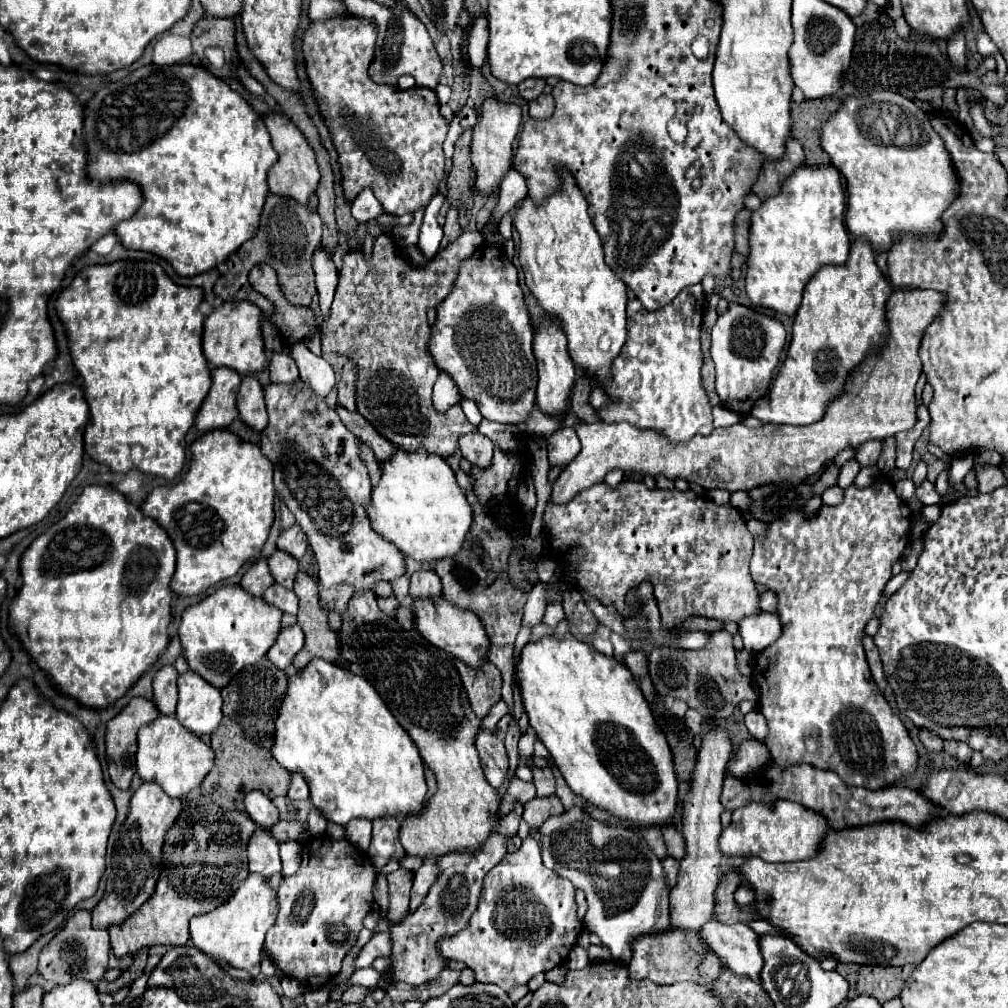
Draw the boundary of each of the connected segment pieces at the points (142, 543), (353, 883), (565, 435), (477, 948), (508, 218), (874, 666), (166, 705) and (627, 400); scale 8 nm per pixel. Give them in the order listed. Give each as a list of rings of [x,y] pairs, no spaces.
[[[89,485],[83,489],[79,499],[73,503],[69,513],[59,523],[49,527],[41,537],[37,537],[29,545],[29,549],[23,553],[23,557],[21,557],[23,587],[9,607],[11,629],[19,635],[23,647],[37,661],[37,665],[55,679],[55,683],[61,687],[63,693],[71,695],[73,699],[77,699],[85,707],[103,709],[109,703],[123,697],[125,691],[159,659],[159,655],[169,645],[171,599],[173,599],[173,591],[171,591],[169,583],[171,583],[171,577],[175,573],[175,559],[177,559],[177,551],[173,547],[173,541],[169,539],[169,535],[165,535],[165,529],[161,529],[161,525],[155,523],[155,519],[145,517],[143,511],[137,505],[133,505],[131,501],[127,501],[127,497],[121,495],[117,489],[103,487],[103,485]]]
[[[321,835],[311,837],[303,847],[299,871],[283,877],[277,891],[279,915],[267,931],[265,953],[289,979],[299,981],[303,987],[317,987],[329,983],[341,971],[343,957],[355,945],[363,919],[373,907],[377,873],[371,861],[347,839],[335,841]]]
[[[563,427],[549,437],[549,467],[567,465],[581,449],[575,429]]]
[[[527,837],[515,853],[507,853],[505,859],[501,859],[501,863],[497,863],[487,873],[479,907],[471,915],[467,929],[459,931],[449,939],[443,939],[439,943],[439,951],[445,959],[463,961],[469,969],[473,969],[477,981],[493,983],[503,991],[509,991],[517,985],[527,985],[537,973],[547,973],[553,967],[561,965],[573,949],[581,931],[583,923],[577,917],[573,883],[561,879],[555,871],[547,869],[541,859],[539,843],[533,837]]]
[[[515,205],[511,211],[506,213],[499,224],[499,231],[505,237],[505,240],[509,240],[512,237],[512,229],[513,229],[513,216],[520,208],[519,205]]]
[[[865,637],[863,639],[863,647],[865,647],[865,653],[867,653],[867,663],[869,663],[869,669],[873,673],[873,679],[877,683],[877,687],[881,691],[885,691],[887,687],[887,679],[883,675],[883,665],[881,665],[881,659],[879,659],[879,651],[877,651],[877,645],[873,643],[873,637]]]
[[[167,665],[163,669],[157,671],[155,679],[153,679],[153,701],[157,705],[157,709],[163,715],[173,715],[175,707],[177,707],[177,669],[173,665]]]
[[[701,285],[685,287],[671,305],[661,307],[657,313],[649,313],[643,309],[639,299],[627,303],[627,321],[629,325],[637,325],[639,331],[627,333],[627,343],[621,349],[621,355],[613,363],[613,383],[605,387],[605,391],[615,399],[613,405],[607,409],[599,409],[599,415],[605,423],[633,423],[637,429],[643,431],[657,431],[671,443],[685,443],[695,435],[709,435],[713,433],[713,417],[711,417],[711,403],[701,385],[701,367],[703,367],[703,353],[701,353],[701,319],[703,319],[705,295]]]

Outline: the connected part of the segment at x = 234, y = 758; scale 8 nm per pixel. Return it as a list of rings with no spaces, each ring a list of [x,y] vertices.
[[[261,659],[259,665],[251,665],[241,669],[223,689],[223,721],[217,727],[215,733],[211,733],[211,747],[215,751],[215,767],[209,771],[201,785],[201,793],[209,795],[221,809],[233,809],[233,811],[243,811],[243,799],[249,791],[263,791],[269,799],[275,799],[279,795],[287,795],[289,783],[291,783],[291,773],[285,771],[277,759],[273,759],[271,747],[275,743],[275,719],[279,715],[279,707],[285,699],[287,693],[287,683],[289,677],[283,669],[275,667],[269,659]]]

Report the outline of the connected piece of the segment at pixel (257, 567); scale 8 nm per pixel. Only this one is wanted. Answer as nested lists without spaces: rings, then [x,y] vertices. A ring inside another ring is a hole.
[[[259,559],[257,563],[253,563],[253,567],[241,577],[241,587],[257,597],[261,597],[265,593],[265,589],[271,587],[273,583],[275,583],[275,579],[273,579],[265,559]]]

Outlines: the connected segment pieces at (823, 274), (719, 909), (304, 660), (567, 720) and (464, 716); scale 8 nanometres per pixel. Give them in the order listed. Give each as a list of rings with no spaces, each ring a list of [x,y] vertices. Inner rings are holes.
[[[855,239],[851,245],[851,255],[847,265],[843,267],[823,267],[815,273],[809,287],[805,287],[805,295],[801,301],[801,307],[795,315],[793,325],[793,337],[789,345],[789,353],[785,363],[781,365],[775,383],[767,395],[753,407],[751,415],[765,421],[765,423],[787,423],[787,425],[809,425],[813,421],[823,419],[827,405],[835,401],[835,393],[845,393],[847,379],[851,377],[853,369],[865,363],[871,355],[881,355],[881,351],[887,345],[887,299],[891,297],[893,289],[885,281],[883,273],[879,271],[875,263],[875,251],[865,243],[863,239]]]
[[[731,869],[719,881],[719,885],[715,889],[715,911],[713,911],[713,917],[719,923],[745,923],[745,925],[749,925],[751,921],[763,919],[753,905],[739,907],[735,903],[735,897],[733,895],[735,895],[739,883],[741,883],[739,869]]]
[[[299,571],[293,591],[299,597],[297,621],[305,633],[305,645],[293,659],[293,671],[303,671],[315,657],[335,663],[339,659],[339,639],[327,625],[327,613],[319,607],[319,585],[313,577]]]
[[[543,637],[539,643],[529,643],[521,651],[517,679],[529,723],[549,749],[551,759],[575,795],[613,817],[635,821],[641,827],[663,827],[665,823],[671,825],[677,811],[677,775],[673,751],[663,731],[657,727],[649,703],[637,687],[637,681],[633,675],[629,675],[625,665],[621,665],[615,657],[597,653],[575,637],[567,637],[563,641]]]
[[[355,593],[353,597],[351,597],[351,601],[349,601],[349,609],[347,609],[347,613],[343,615],[343,627],[341,627],[341,653],[343,653],[343,657],[349,661],[349,663],[357,663],[361,669],[363,669],[363,677],[377,689],[377,693],[383,697],[383,701],[387,703],[387,707],[389,707],[389,711],[395,715],[395,719],[397,719],[397,723],[409,733],[409,737],[413,739],[413,743],[417,745],[417,749],[419,749],[419,753],[421,753],[421,759],[425,761],[425,765],[427,767],[431,767],[431,771],[435,773],[435,777],[437,777],[437,783],[439,783],[439,789],[437,789],[437,793],[429,799],[429,803],[425,805],[425,811],[415,819],[405,819],[403,821],[403,825],[401,825],[401,835],[399,835],[399,839],[401,839],[401,845],[403,845],[403,849],[407,851],[407,855],[411,855],[411,857],[419,857],[419,859],[437,859],[437,857],[441,857],[441,855],[447,855],[447,853],[477,853],[477,851],[481,851],[481,845],[491,837],[491,833],[495,831],[495,827],[497,827],[497,821],[501,819],[501,815],[497,815],[497,811],[499,811],[499,803],[501,803],[501,797],[499,797],[499,793],[487,783],[487,779],[485,779],[485,775],[483,775],[483,769],[481,769],[481,763],[479,763],[479,755],[477,755],[477,751],[475,751],[475,735],[479,733],[479,719],[475,717],[475,713],[471,711],[471,705],[469,705],[469,699],[467,699],[467,693],[465,693],[465,687],[463,687],[463,683],[461,683],[461,677],[459,677],[459,671],[457,671],[457,667],[455,667],[455,661],[445,653],[445,651],[441,651],[441,649],[437,649],[437,647],[433,647],[421,633],[417,633],[417,631],[405,631],[395,619],[389,619],[379,607],[377,607],[377,597],[373,595],[373,593]]]

